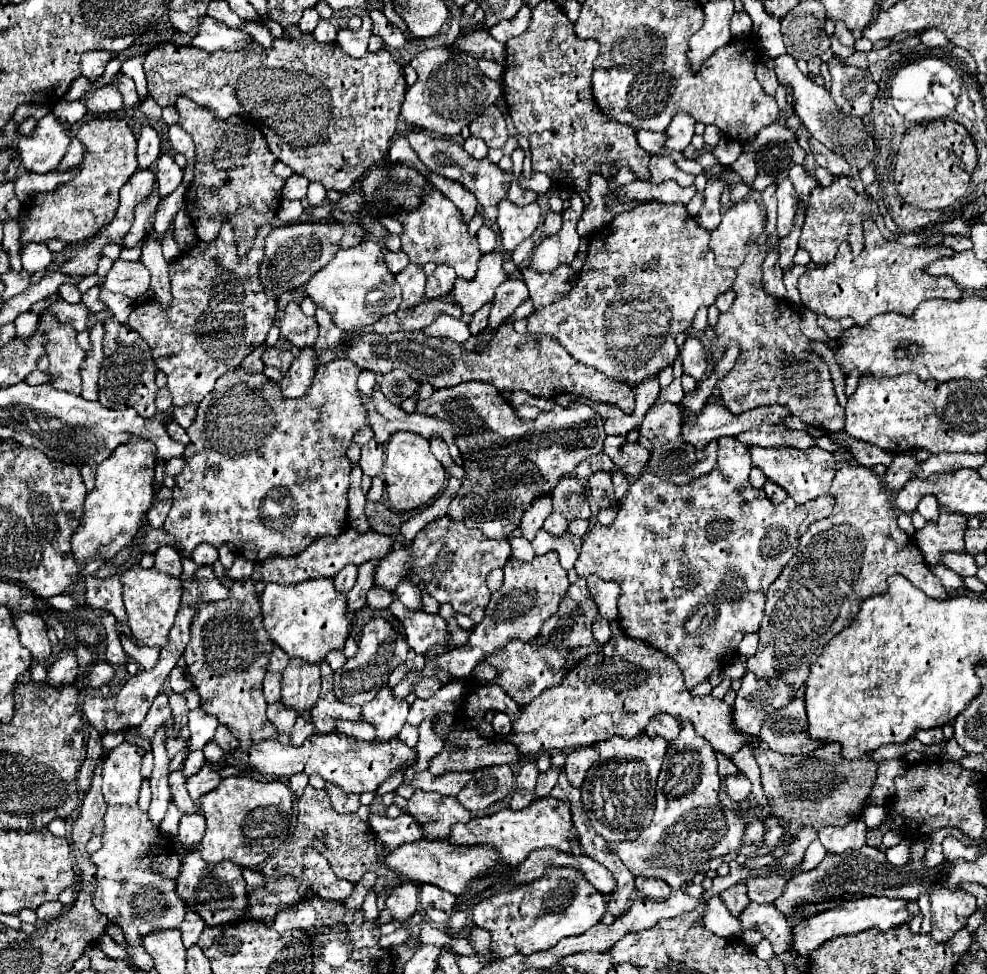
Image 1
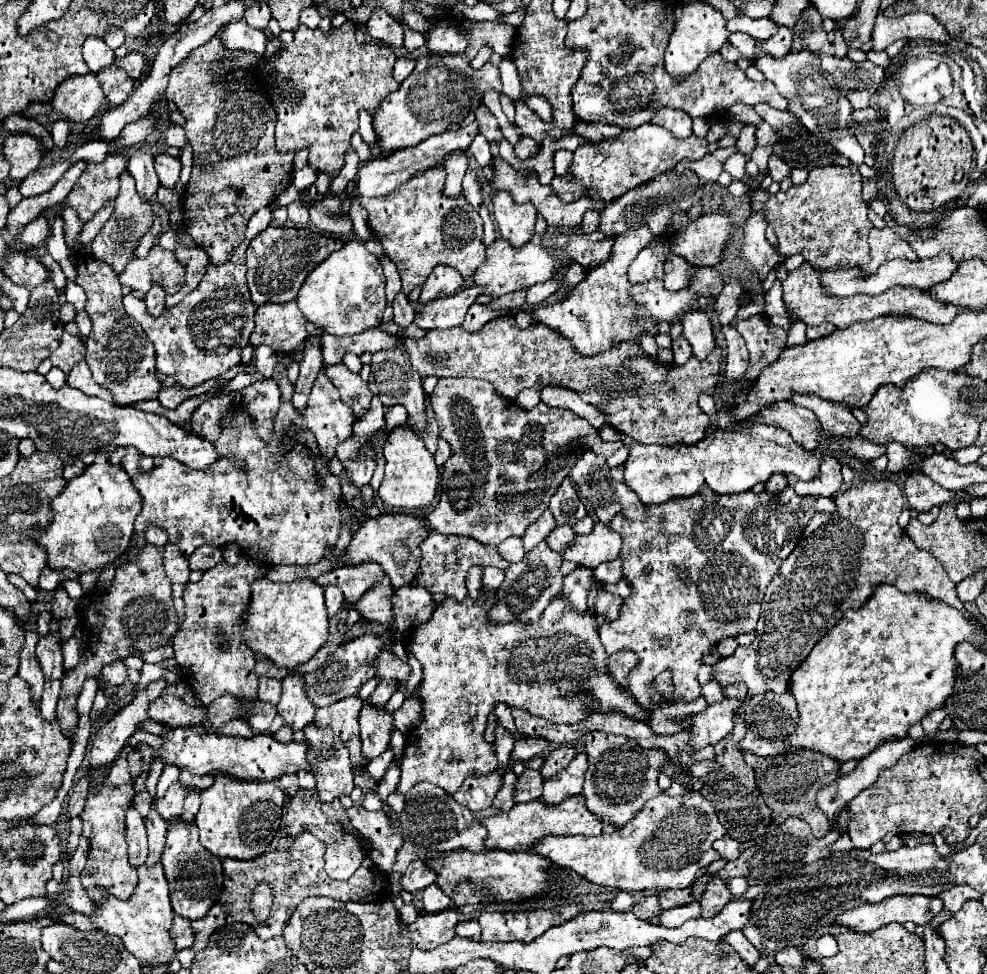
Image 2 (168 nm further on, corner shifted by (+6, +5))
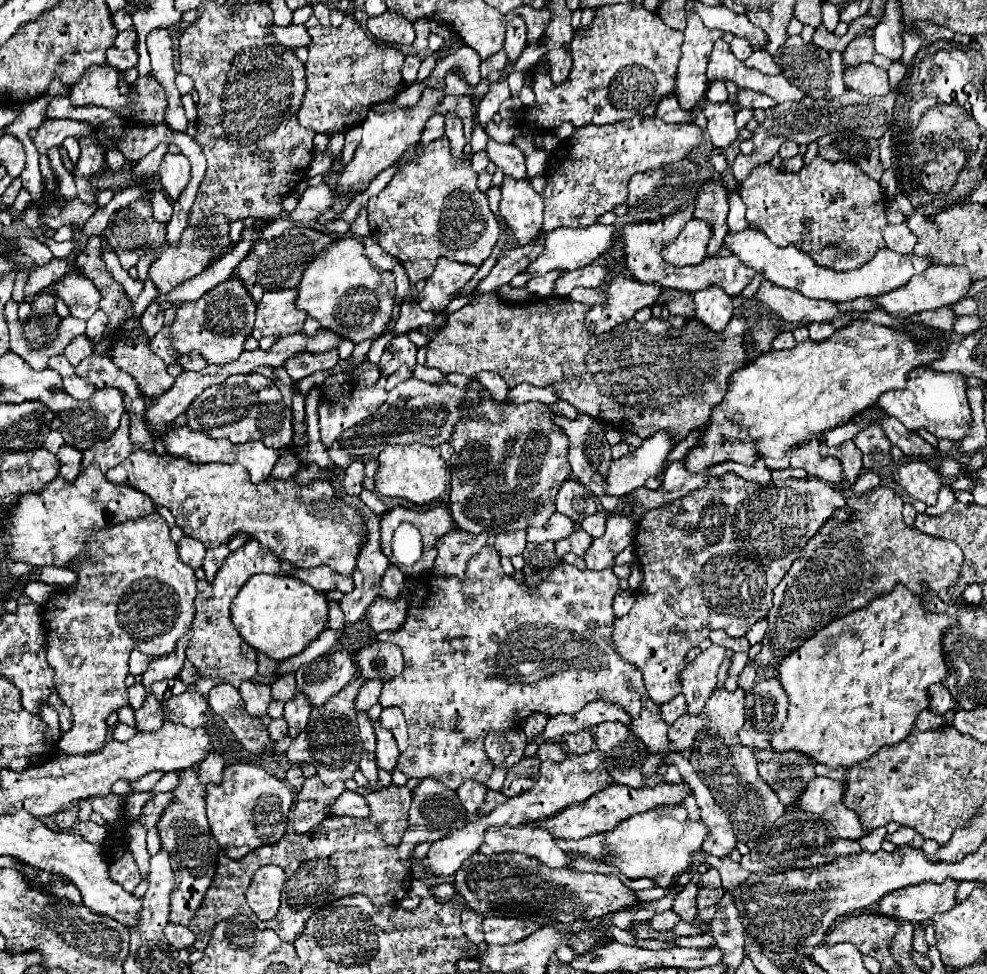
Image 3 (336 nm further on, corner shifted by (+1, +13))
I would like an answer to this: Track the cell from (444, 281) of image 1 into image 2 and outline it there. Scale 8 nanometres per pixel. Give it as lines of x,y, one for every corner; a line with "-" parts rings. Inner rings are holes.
436,265
432,269
432,273
428,275
426,283
422,285
422,293
420,293
420,301
430,301
430,299
438,299
438,297
446,297
456,293
462,287
464,279
462,275
448,267
448,265

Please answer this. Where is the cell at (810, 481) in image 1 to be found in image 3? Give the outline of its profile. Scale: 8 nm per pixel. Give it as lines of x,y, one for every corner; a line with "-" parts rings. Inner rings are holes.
853,440
845,441
841,445
829,448
824,443
820,443
820,453
821,455
837,457
841,465
843,465
845,479
851,481
851,483
859,477
859,473
863,469
863,455
855,447

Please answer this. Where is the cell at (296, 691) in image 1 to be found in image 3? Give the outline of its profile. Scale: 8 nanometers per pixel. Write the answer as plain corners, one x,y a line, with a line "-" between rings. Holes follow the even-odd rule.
297,693
291,701
285,703
285,715
283,717
289,725
289,737
291,739
295,739
307,727
309,711
311,711
311,705
305,699
305,695
301,695
301,693

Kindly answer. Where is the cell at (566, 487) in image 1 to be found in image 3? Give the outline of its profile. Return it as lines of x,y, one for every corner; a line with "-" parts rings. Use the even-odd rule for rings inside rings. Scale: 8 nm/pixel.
567,479
561,485
561,489
555,497
555,505
557,505
559,513
567,515
569,519
573,519
577,523
581,523
585,517
589,517
597,511
597,505
595,505
591,493
573,479

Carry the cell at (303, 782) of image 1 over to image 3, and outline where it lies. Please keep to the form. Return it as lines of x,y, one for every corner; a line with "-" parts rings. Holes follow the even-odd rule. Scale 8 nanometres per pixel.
291,765
289,771
287,771
287,783
289,783
295,791
299,791
299,789
303,787
303,781
305,781
305,777
303,777
303,773
301,773
301,767

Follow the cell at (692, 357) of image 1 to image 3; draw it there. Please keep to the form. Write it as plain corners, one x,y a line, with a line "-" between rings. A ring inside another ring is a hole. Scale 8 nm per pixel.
707,287
703,291
693,293
695,297
695,317
701,319
711,331
721,333
729,319
733,317
733,299
725,293
723,287

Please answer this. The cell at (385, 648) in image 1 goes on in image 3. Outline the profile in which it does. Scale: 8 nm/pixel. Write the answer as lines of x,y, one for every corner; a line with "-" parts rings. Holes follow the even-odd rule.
337,651
333,655
323,655
313,663
303,665
297,673
297,689
307,695
313,707
325,705
337,691
341,691
351,679
355,679
357,667
353,663
353,653

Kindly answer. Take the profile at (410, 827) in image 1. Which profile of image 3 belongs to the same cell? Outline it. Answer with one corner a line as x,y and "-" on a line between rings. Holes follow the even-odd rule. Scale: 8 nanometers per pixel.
343,791
339,799
329,805
329,815
351,815
351,817
365,817
369,815
369,805
359,793
353,791

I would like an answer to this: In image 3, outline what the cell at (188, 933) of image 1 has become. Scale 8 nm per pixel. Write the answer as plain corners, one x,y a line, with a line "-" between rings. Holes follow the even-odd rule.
169,923
165,927
165,939
175,949
189,949
195,943
195,935
193,935
191,929
187,929
187,927
173,927
173,923

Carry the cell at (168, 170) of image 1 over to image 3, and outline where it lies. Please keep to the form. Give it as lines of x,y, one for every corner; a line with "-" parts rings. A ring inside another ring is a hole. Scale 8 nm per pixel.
167,153
161,161
161,185
171,201
179,199
191,177
191,165
185,155

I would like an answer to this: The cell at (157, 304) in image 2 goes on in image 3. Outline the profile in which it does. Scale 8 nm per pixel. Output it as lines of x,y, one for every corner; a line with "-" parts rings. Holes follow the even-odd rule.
147,307
145,315
141,317
141,329
147,333
149,339
153,339
161,327
163,327
163,311
159,307

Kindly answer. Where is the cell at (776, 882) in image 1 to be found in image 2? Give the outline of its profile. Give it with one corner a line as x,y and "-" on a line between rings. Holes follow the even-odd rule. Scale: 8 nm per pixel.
735,877
727,881
728,888
732,895
740,897
749,887
746,878

